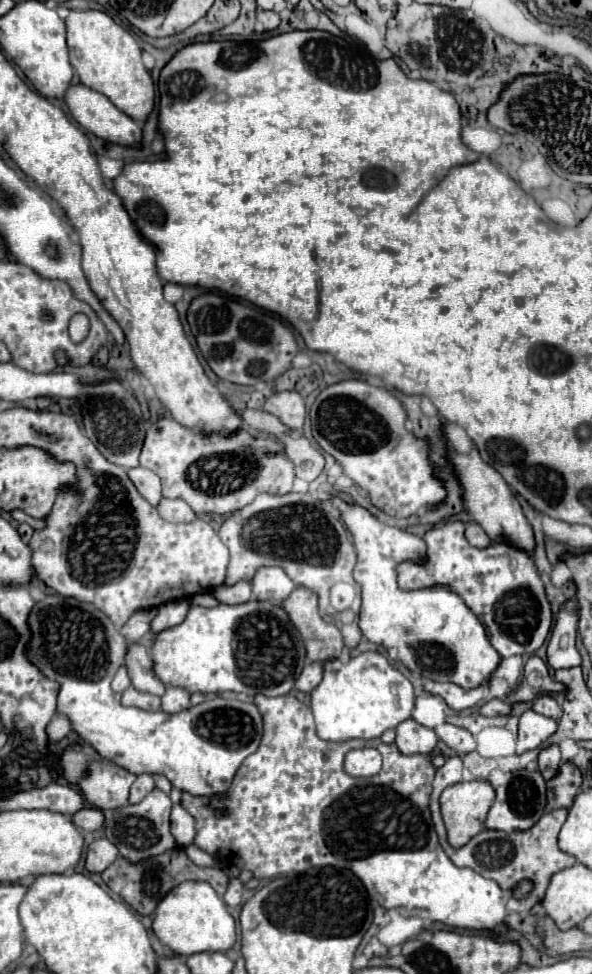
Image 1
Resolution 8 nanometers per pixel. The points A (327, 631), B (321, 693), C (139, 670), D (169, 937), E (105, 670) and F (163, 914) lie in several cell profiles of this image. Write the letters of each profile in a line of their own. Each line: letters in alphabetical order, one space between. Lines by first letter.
A
B
C
D F
E

